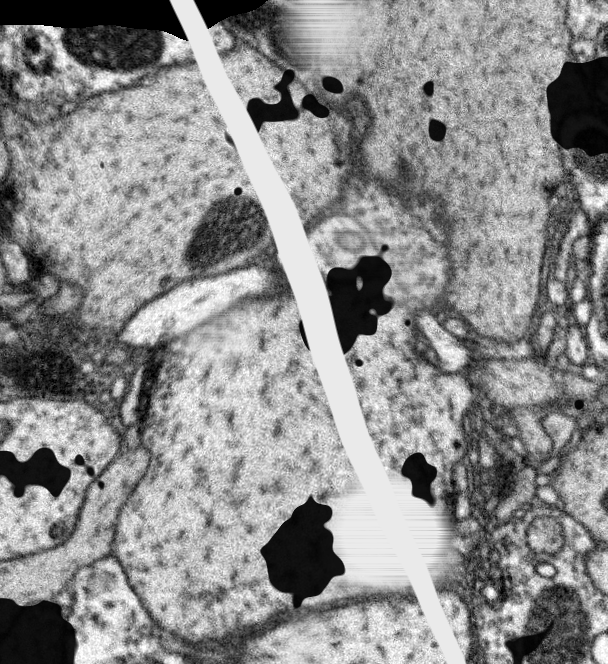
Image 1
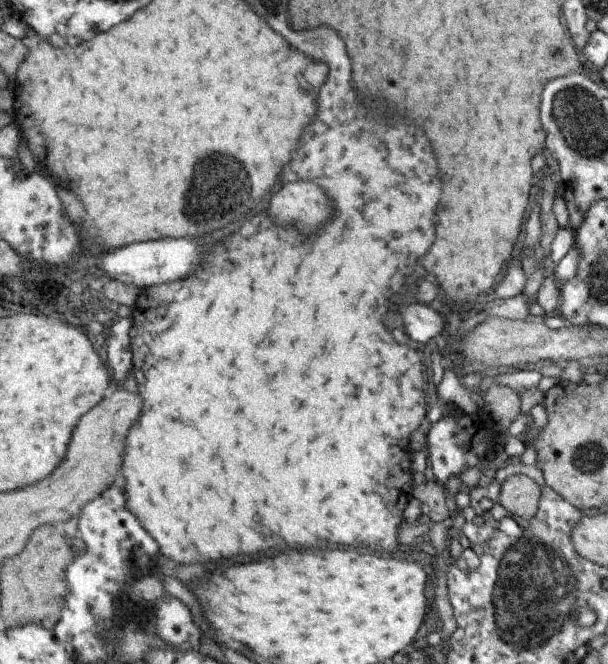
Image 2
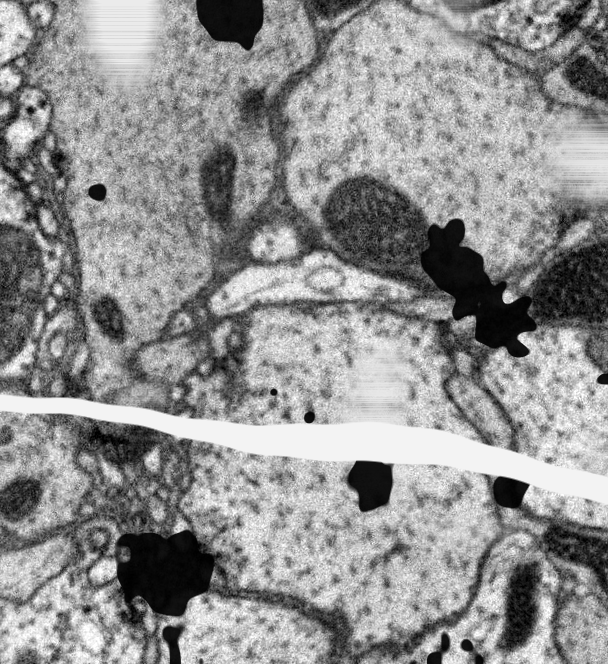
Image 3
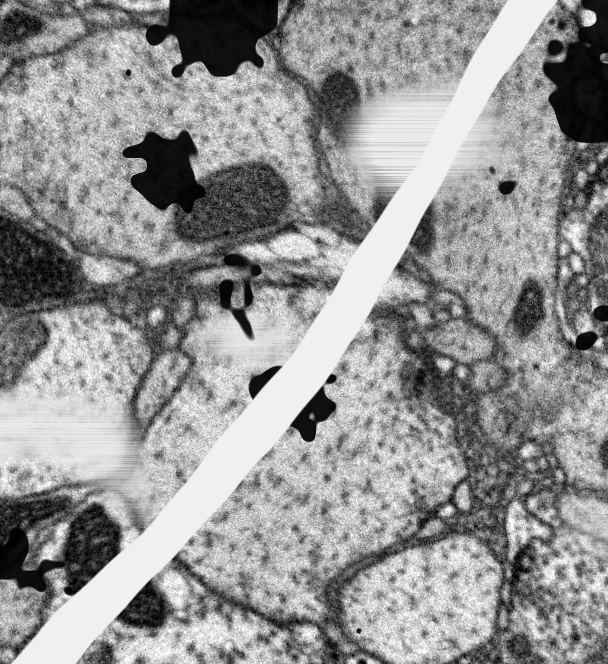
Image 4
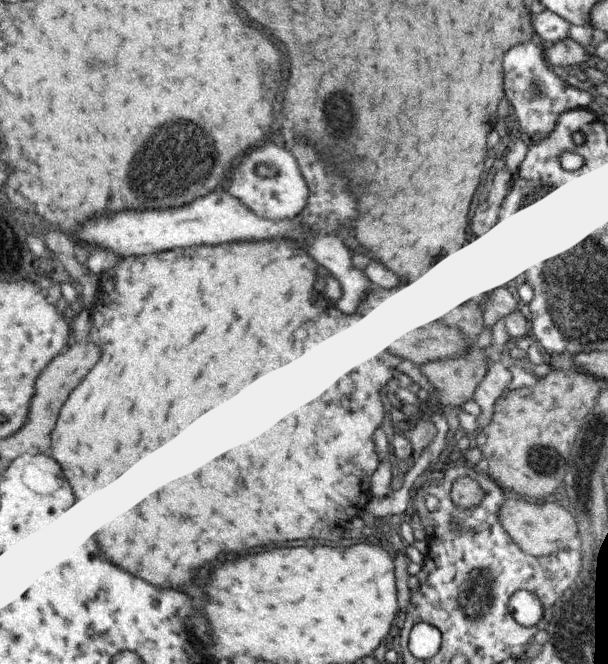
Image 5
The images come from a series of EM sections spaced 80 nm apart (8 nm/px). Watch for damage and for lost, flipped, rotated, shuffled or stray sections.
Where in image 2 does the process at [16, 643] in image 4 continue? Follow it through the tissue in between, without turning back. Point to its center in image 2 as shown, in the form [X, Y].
[35, 585]

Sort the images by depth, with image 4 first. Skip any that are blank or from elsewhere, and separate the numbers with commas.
4, 3, 5, 1, 2

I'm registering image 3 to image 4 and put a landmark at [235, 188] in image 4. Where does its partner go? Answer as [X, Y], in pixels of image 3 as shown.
[376, 213]

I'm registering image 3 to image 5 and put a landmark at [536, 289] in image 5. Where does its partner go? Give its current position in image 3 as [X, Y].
[38, 297]

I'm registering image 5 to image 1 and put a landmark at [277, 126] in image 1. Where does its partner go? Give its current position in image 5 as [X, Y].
[198, 37]

